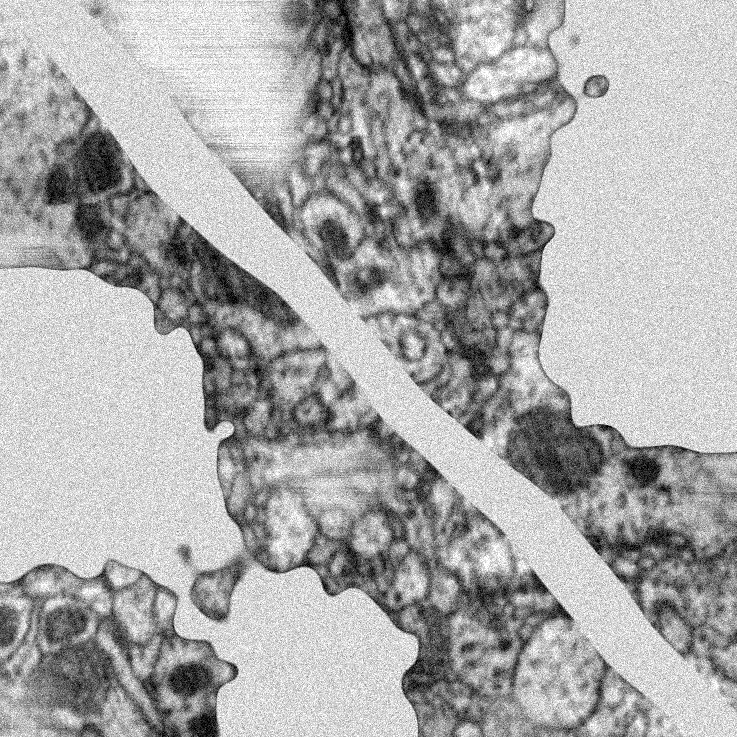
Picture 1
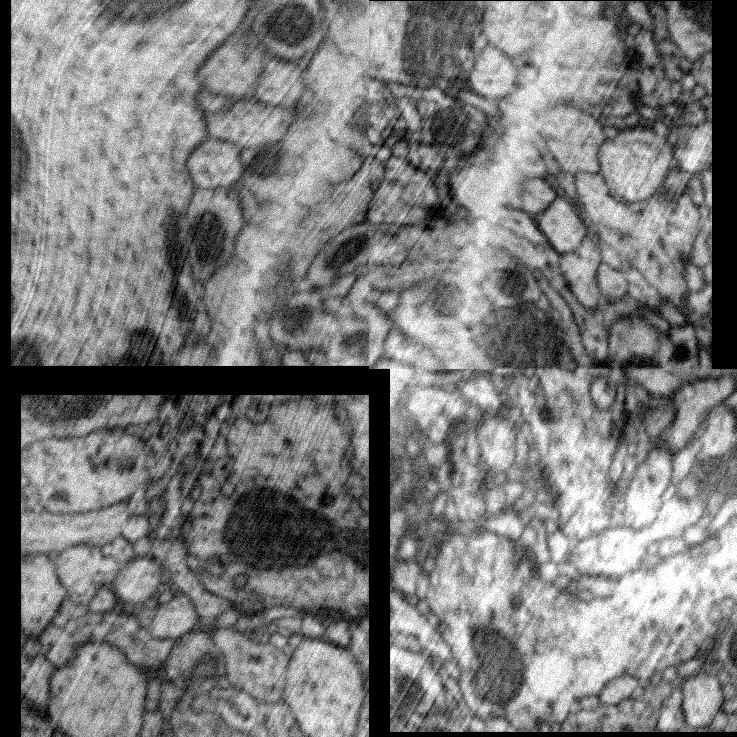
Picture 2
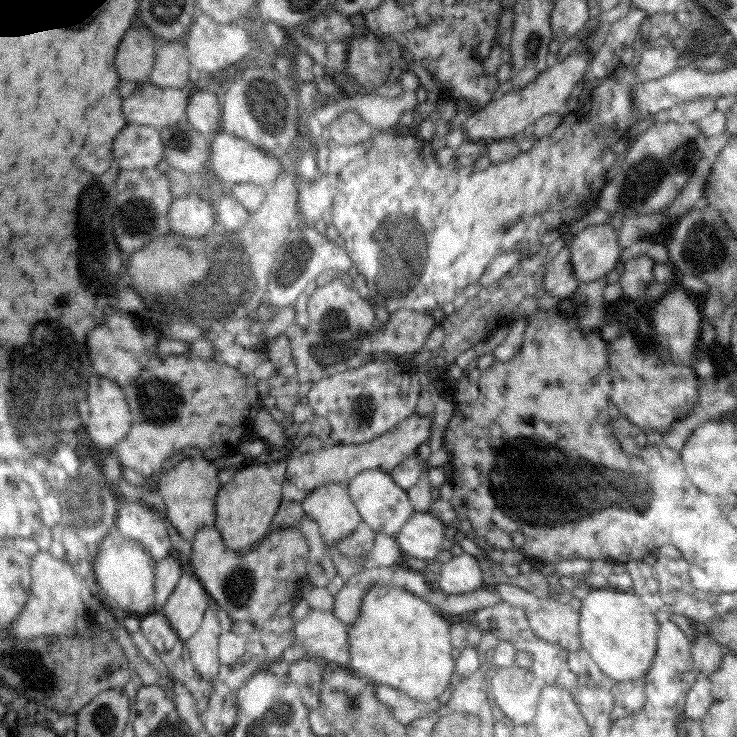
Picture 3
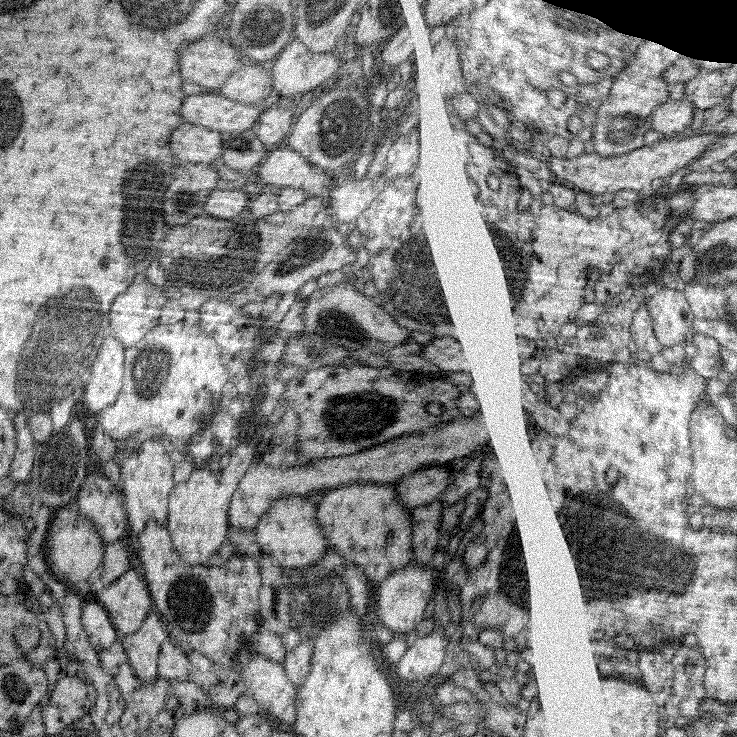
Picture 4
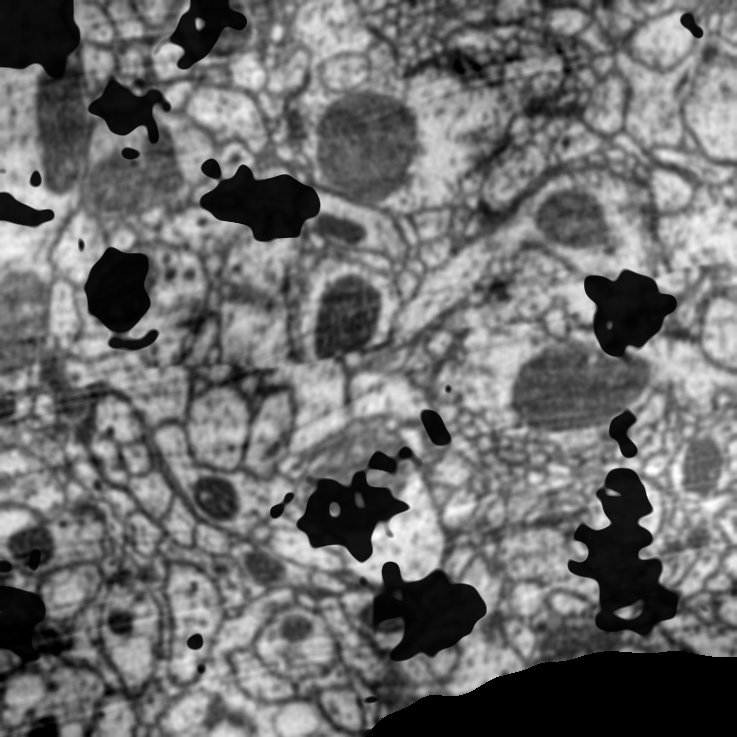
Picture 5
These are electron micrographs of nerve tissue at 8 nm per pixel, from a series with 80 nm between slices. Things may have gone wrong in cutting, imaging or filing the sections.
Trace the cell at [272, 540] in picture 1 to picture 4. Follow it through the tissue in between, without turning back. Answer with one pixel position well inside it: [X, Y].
[288, 531]

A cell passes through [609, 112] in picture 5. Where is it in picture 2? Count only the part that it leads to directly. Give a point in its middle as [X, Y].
[703, 700]

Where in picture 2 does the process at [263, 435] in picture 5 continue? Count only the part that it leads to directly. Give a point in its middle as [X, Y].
[700, 146]

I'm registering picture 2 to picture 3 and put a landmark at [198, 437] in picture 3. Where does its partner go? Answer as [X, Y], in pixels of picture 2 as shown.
[577, 89]

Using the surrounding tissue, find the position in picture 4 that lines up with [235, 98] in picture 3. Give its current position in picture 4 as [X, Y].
[311, 118]

